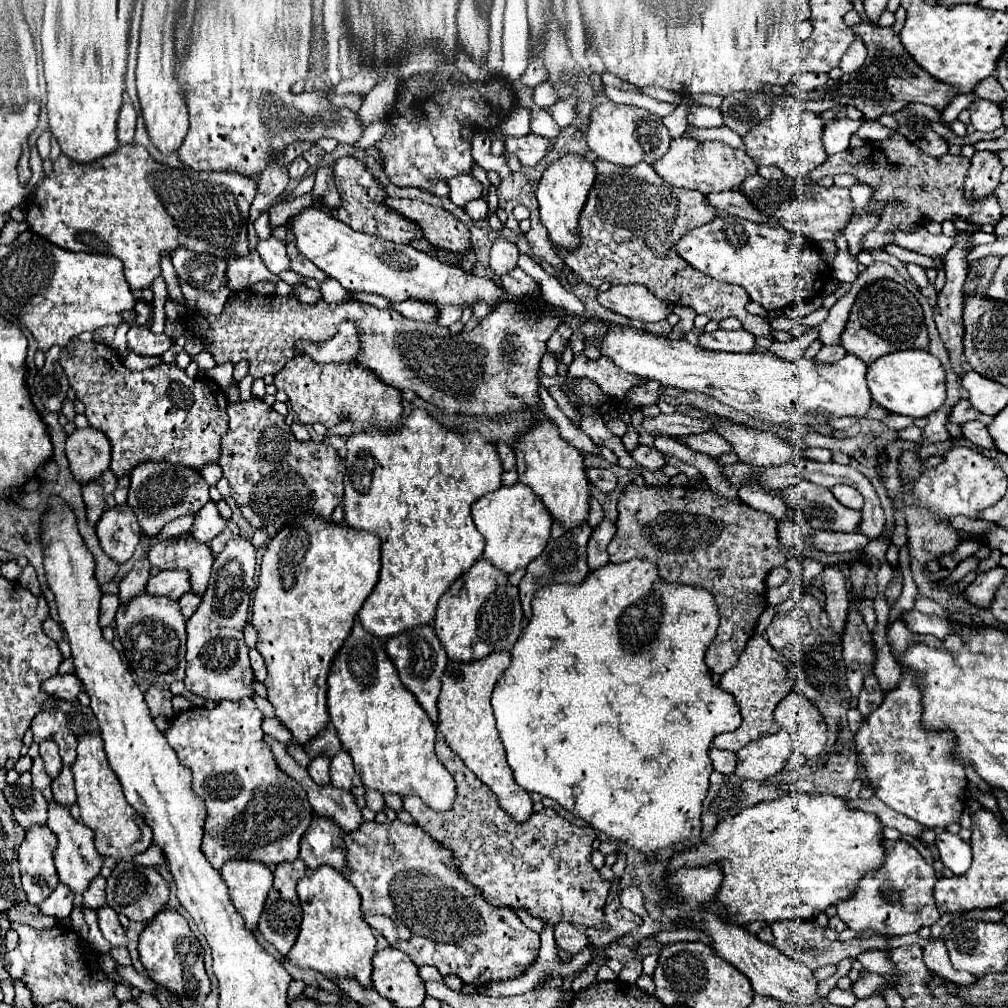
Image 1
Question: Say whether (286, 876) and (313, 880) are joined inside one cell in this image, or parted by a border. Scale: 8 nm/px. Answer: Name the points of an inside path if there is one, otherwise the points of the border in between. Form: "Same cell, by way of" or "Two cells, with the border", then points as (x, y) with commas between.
Two cells, with the border (285, 956), (294, 946), (300, 932), (303, 911), (296, 887), (298, 881), (306, 875), (307, 869)

